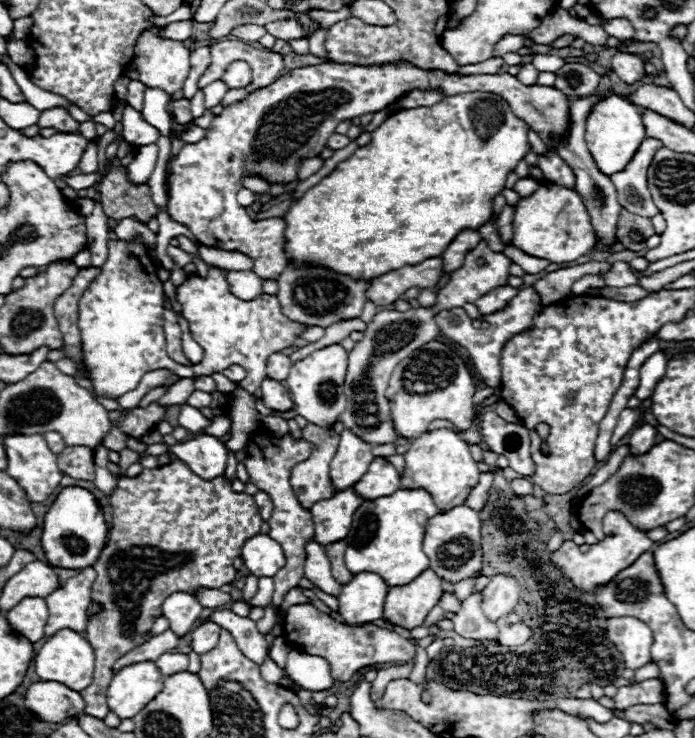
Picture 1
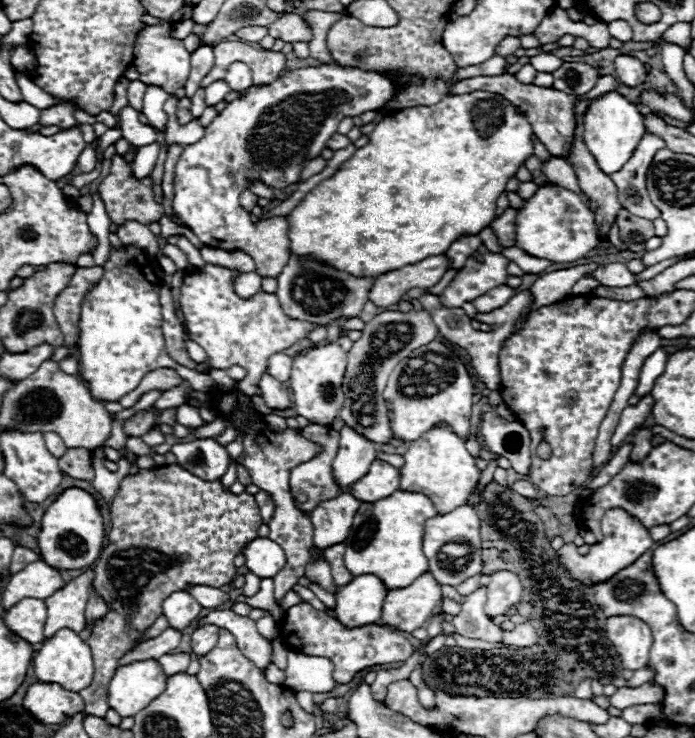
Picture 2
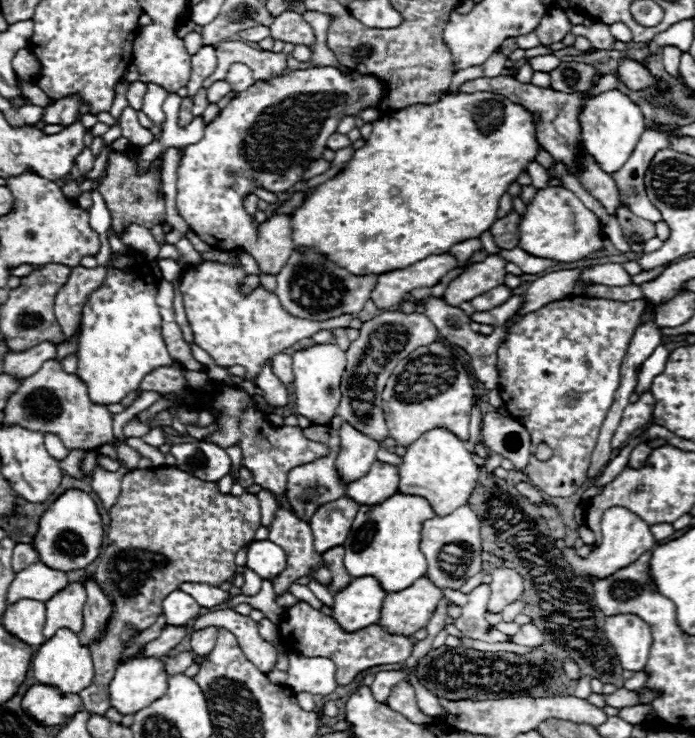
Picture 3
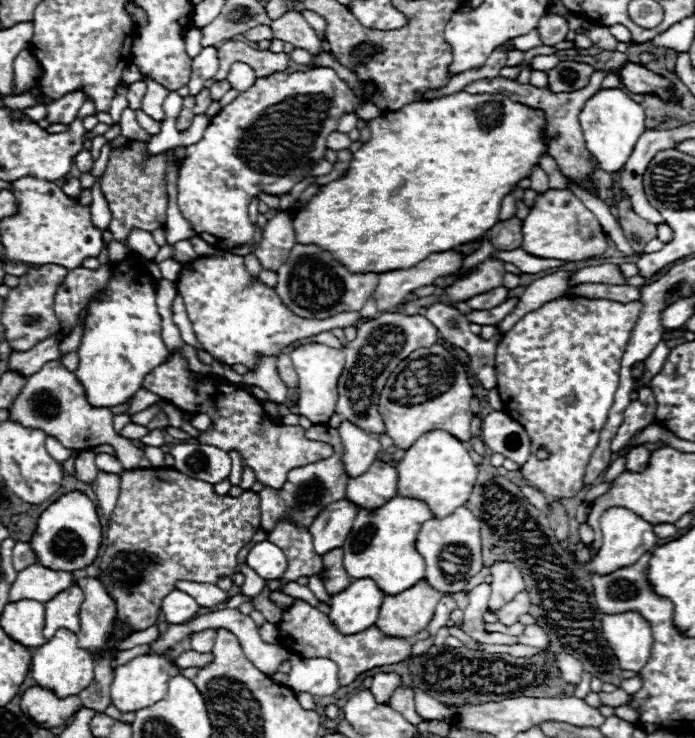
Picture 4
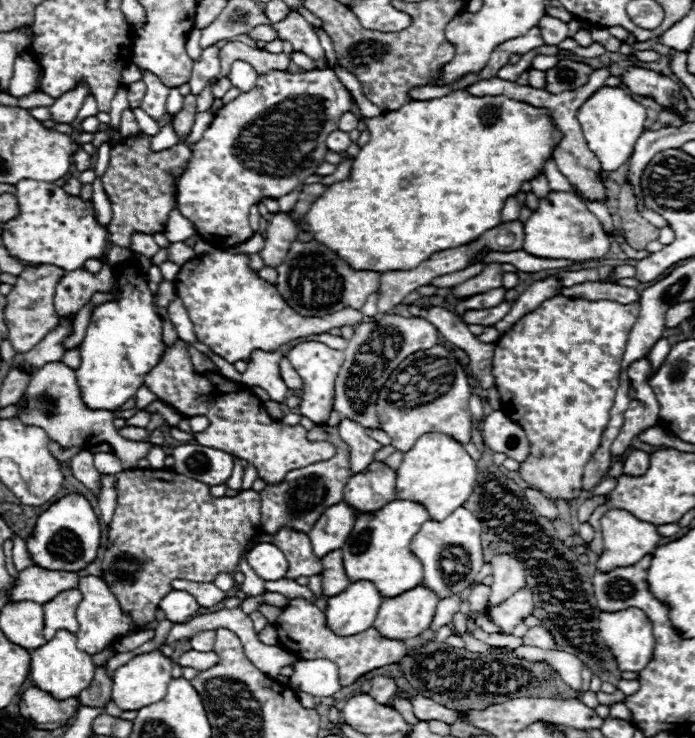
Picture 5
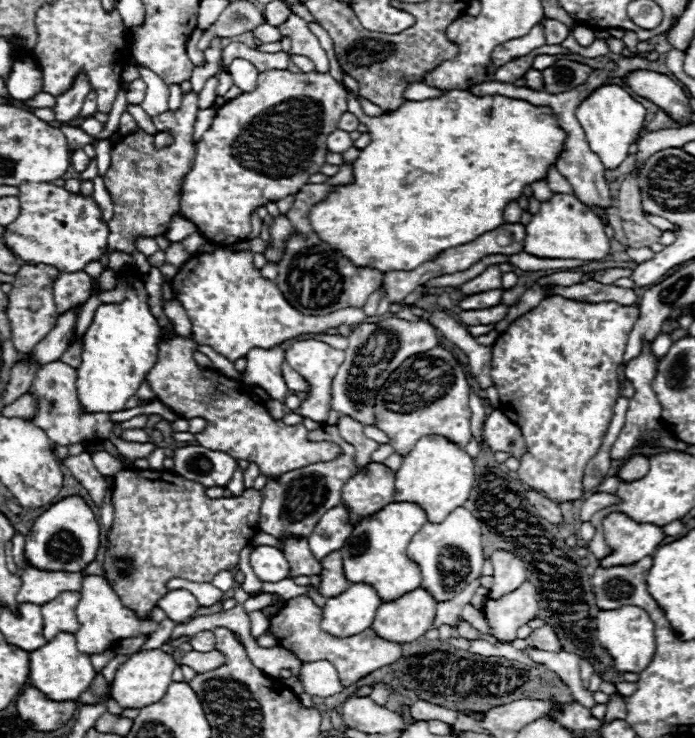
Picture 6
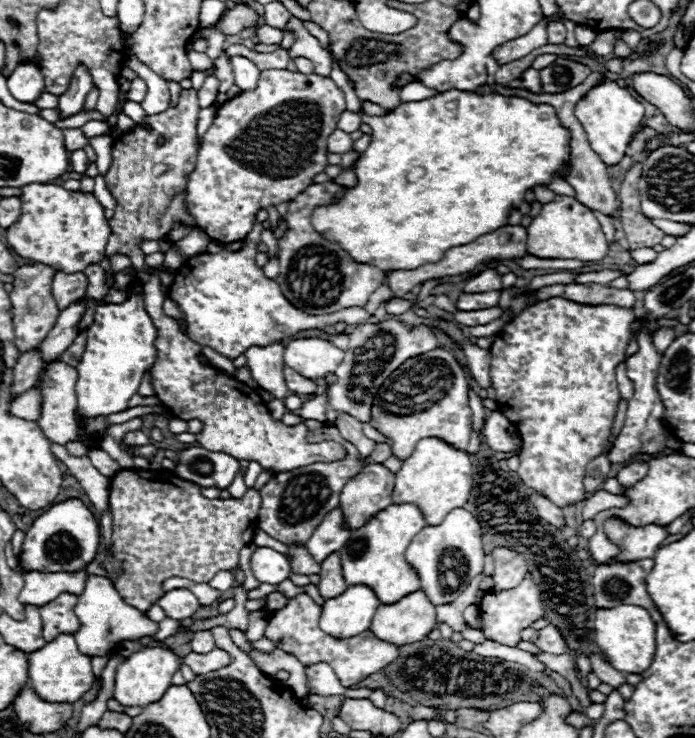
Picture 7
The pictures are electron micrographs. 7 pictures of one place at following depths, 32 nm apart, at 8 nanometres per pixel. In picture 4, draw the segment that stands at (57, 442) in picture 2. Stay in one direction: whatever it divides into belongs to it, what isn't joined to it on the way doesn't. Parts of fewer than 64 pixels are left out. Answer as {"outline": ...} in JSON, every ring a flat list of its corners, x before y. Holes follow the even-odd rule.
{"outline":[[51,436,46,439,46,449,60,463,67,460,72,454,72,450,63,447,56,438]]}

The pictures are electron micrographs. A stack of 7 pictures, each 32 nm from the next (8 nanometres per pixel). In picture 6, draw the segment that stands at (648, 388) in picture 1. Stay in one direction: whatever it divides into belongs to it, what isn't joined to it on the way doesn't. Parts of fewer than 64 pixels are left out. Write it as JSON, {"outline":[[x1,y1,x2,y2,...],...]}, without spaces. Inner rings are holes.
{"outline":[[660,334,660,336,652,342,652,348,654,348,654,358,658,358,658,362,660,362,660,360,668,354,670,344,672,344,670,336,664,336,664,334]]}

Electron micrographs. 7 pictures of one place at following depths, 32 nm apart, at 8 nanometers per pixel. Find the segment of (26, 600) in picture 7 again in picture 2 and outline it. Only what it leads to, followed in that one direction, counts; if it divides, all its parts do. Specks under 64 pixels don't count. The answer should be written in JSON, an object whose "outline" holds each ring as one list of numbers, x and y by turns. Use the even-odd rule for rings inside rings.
{"outline":[[38,560,10,578,10,582,2,594,2,606,4,606,4,610,8,610,22,598,46,600,62,586,64,586,64,580,58,574,58,570,54,570,48,564]]}

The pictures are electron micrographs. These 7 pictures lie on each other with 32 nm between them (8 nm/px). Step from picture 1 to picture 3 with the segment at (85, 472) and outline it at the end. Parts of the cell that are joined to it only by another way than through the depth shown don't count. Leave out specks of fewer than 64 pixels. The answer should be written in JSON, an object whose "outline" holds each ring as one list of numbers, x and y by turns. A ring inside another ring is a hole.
{"outline":[[70,450,64,460,60,460,60,468,72,478,86,478,80,468,80,462,86,458,86,450]]}

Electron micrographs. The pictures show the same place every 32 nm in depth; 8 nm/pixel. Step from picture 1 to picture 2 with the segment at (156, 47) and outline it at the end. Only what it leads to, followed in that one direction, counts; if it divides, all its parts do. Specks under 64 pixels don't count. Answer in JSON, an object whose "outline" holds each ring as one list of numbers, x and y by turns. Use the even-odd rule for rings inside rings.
{"outline":[[170,22,162,26,146,26,136,42,134,42,134,60,132,64,136,66,140,80,146,84,154,84,168,94,174,94,178,88,184,88,188,74,190,74,190,52,184,48,182,40,174,40,168,36]]}

